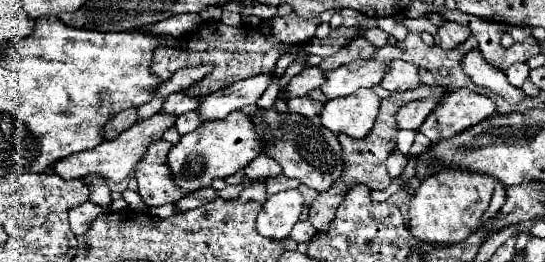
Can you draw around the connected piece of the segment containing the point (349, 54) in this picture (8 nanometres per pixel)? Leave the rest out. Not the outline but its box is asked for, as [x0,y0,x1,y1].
[320,37,378,71]

